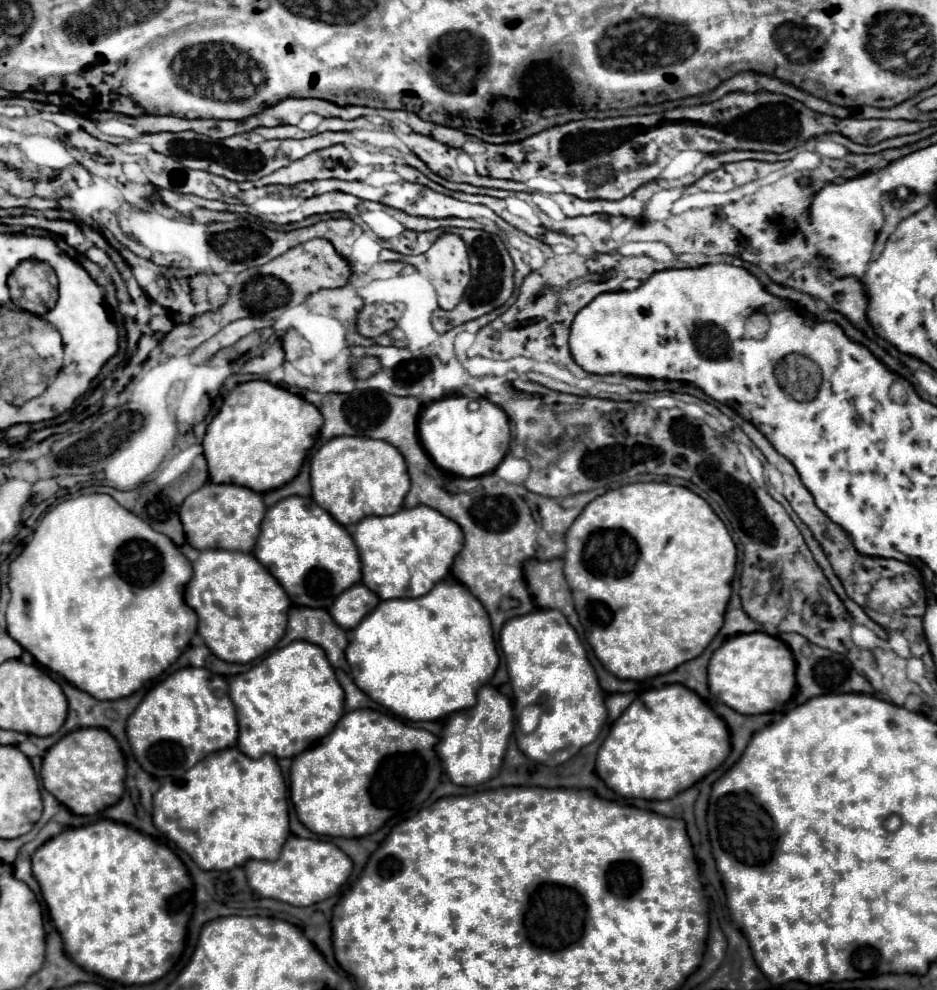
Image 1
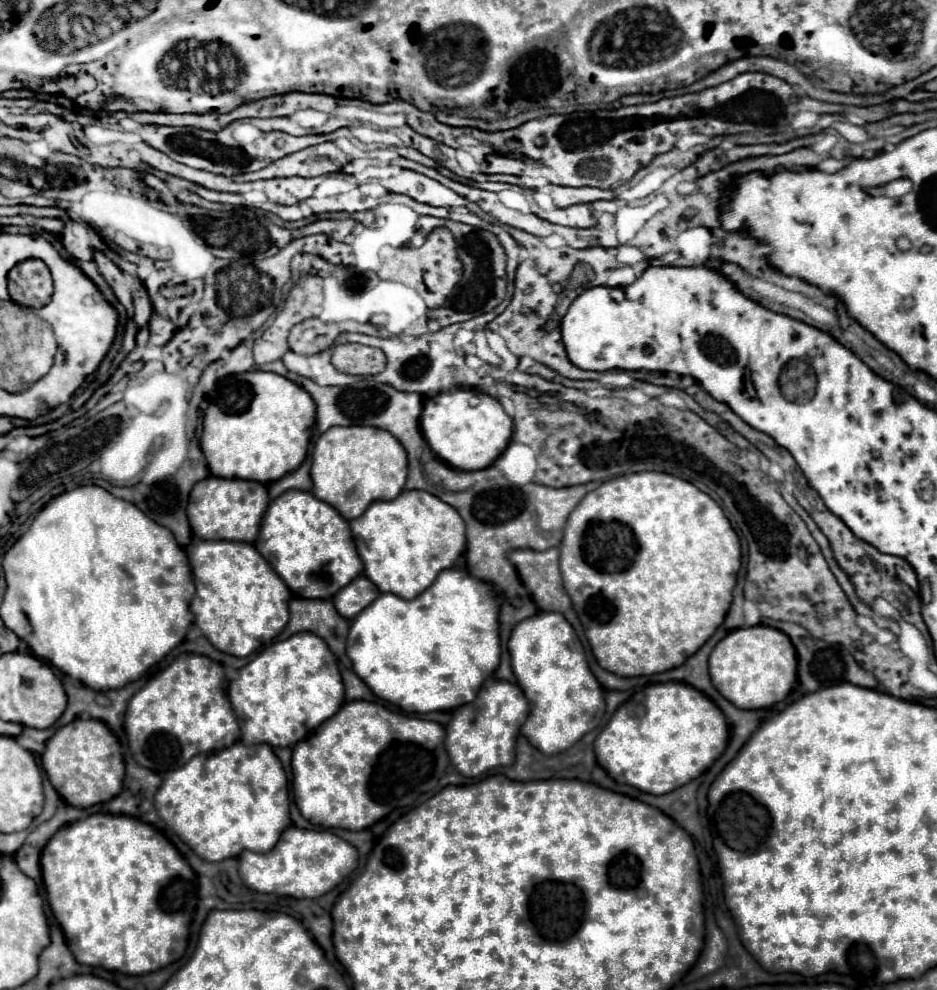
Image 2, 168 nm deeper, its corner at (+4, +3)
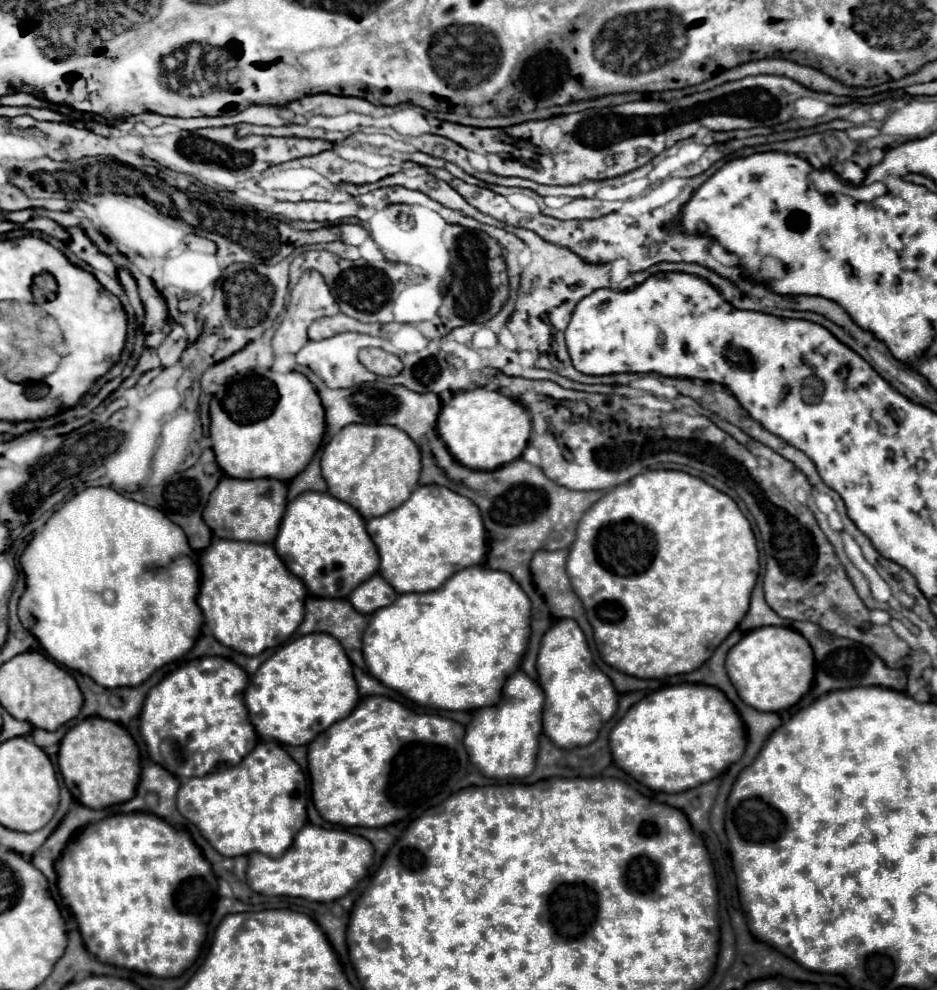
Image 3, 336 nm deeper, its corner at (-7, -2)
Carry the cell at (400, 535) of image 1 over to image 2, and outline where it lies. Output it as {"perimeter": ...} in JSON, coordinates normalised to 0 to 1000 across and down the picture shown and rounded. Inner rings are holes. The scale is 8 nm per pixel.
{"perimeter":[[[448,494],[429,496],[418,506],[397,508],[388,520],[374,526],[380,555],[388,567],[388,579],[408,599],[442,605],[455,597],[472,575],[480,575],[495,559],[497,540],[491,518]]]}

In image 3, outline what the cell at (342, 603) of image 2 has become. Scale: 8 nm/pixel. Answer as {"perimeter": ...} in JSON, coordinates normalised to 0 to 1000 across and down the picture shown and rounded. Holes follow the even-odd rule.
{"perimeter":[[[407,580],[396,582],[379,598],[375,598],[372,608],[385,620],[398,620],[404,614],[411,614],[424,606],[424,598],[407,584]]]}

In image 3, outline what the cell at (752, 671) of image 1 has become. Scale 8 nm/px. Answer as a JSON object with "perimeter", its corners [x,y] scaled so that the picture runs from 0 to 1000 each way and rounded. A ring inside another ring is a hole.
{"perimeter":[[[814,632],[797,638],[776,661],[774,675],[789,705],[810,719],[844,715],[863,697],[868,687],[868,659],[863,648],[840,632]]]}

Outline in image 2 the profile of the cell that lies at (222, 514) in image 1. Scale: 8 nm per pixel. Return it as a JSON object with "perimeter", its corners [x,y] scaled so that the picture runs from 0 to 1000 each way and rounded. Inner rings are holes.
{"perimeter":[[[224,480],[207,490],[199,518],[207,540],[213,544],[243,544],[269,548],[277,536],[277,526],[286,508],[288,504],[282,488],[269,488],[263,484],[235,484]]]}

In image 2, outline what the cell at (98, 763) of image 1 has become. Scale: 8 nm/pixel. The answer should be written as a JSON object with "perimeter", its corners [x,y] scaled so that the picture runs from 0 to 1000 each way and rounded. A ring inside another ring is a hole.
{"perimeter":[[[79,726],[64,734],[49,751],[45,775],[64,805],[79,815],[92,817],[96,813],[117,809],[130,799],[132,769],[128,753],[120,738],[105,726]]]}

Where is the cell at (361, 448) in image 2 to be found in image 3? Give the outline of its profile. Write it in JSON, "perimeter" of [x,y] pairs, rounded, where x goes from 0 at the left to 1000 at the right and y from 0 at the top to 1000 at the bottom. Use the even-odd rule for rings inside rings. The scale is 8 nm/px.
{"perimeter":[[[372,428],[353,442],[343,461],[343,477],[351,499],[375,509],[390,525],[426,513],[445,493],[449,459],[445,448],[426,432],[409,428]]]}

